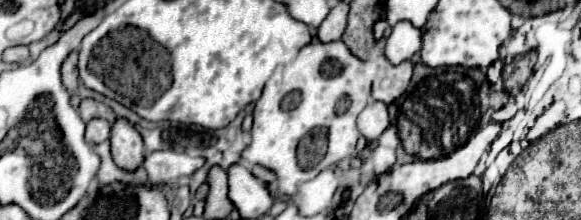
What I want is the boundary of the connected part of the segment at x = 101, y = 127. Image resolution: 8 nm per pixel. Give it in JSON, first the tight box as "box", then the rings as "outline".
{"box":[85,118,111,144],"outline":[[[95,118],[91,122],[87,122],[87,132],[85,132],[85,140],[89,144],[99,144],[99,142],[105,142],[109,138],[109,130],[111,130],[111,124],[103,118]]]}

